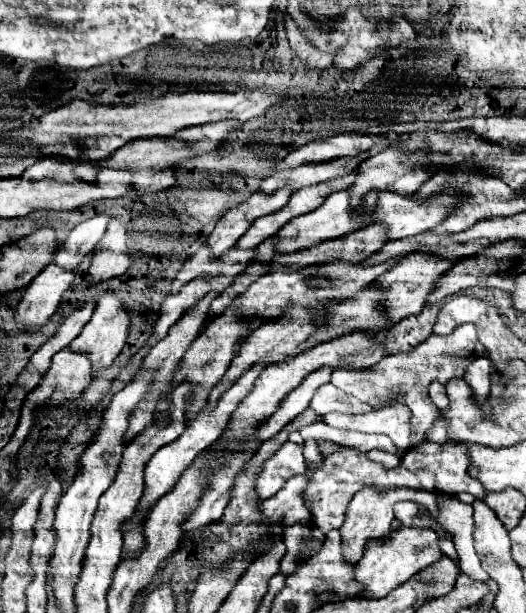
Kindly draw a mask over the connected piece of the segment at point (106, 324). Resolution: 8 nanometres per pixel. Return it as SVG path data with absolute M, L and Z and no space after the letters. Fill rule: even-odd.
M104 293L94 309L92 319L84 325L82 333L70 343L70 349L74 353L84 353L90 355L92 361L92 375L96 375L98 371L106 369L112 365L112 361L118 357L118 353L122 351L126 337L128 337L128 327L130 327L130 313L124 309L124 305L120 303L120 299L116 297L116 293Z

